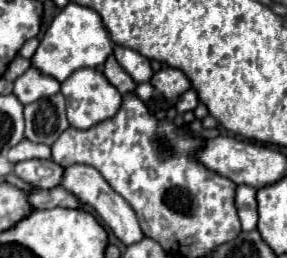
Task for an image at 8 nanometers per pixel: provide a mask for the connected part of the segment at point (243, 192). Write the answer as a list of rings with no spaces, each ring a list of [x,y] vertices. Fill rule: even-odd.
[[[237,186],[237,190],[235,190],[235,206],[237,206],[237,216],[241,220],[241,228],[245,232],[255,230],[255,226],[257,226],[255,188],[251,188],[251,186]]]

